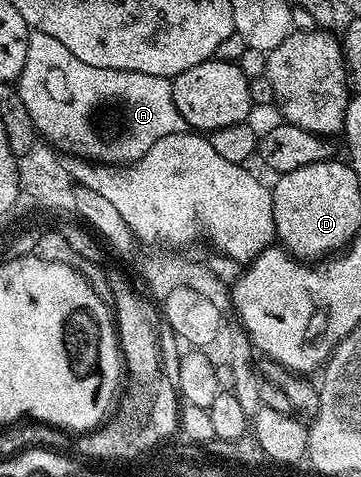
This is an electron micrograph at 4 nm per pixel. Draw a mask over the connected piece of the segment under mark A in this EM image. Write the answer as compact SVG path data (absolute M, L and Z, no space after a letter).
M36 33L28 37L25 68L17 79L21 100L32 118L38 137L64 155L85 158L104 166L130 166L145 156L157 140L182 134L188 129L187 121L181 112L177 112L171 83L172 79L149 76L145 72L93 68L85 64L85 60L77 60L77 56L73 56L65 44L53 40L53 36Z

